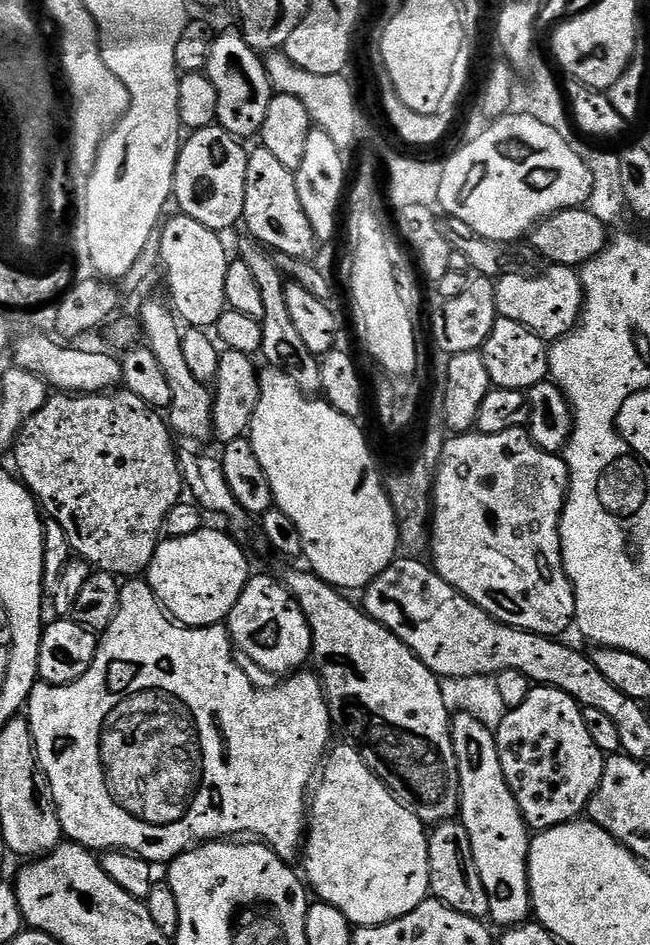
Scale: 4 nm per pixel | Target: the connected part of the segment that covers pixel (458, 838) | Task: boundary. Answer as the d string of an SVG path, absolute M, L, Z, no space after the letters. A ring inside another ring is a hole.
M459 819L445 820L428 832L428 869L430 870L430 892L435 899L466 914L475 920L484 920L490 910L490 898L486 898L486 886L478 878L478 866L474 866L474 850L470 850L470 834L466 834Z

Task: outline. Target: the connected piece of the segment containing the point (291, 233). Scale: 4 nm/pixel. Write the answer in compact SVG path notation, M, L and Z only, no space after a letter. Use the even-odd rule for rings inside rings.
M263 146L253 147L246 166L246 202L244 203L243 227L248 227L253 237L268 250L291 256L311 257L316 248L318 232L304 204L298 202L296 174L286 170L270 150Z

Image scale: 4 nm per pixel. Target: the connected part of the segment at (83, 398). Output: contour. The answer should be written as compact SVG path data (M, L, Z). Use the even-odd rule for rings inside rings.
M113 390L107 394L52 394L49 395L48 400L42 406L37 413L34 413L32 417L21 426L20 432L16 436L14 443L14 451L16 450L16 468L15 471L18 473L19 479L22 481L25 488L36 497L36 503L49 517L55 518L58 523L61 524L62 530L65 531L65 536L68 539L68 544L71 548L71 551L75 553L79 559L86 561L93 569L109 572L111 576L117 578L136 578L141 574L147 573L150 562L154 558L156 553L156 545L161 539L162 533L164 531L164 523L166 522L166 514L170 514L170 510L175 504L181 503L182 493L185 491L184 479L180 476L180 463L176 461L176 449L177 445L172 444L172 439L174 439L173 433L170 431L169 425L166 423L165 417L161 415L157 409L152 408L146 402L142 402L142 398L138 398L134 394L130 394L126 390Z

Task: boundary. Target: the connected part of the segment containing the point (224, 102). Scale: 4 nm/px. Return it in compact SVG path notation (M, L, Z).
M239 31L224 32L212 41L206 75L218 94L216 118L219 127L237 138L255 137L262 122L266 122L266 110L270 110L274 95L274 86L270 82L268 71L264 69L261 53L246 43Z

